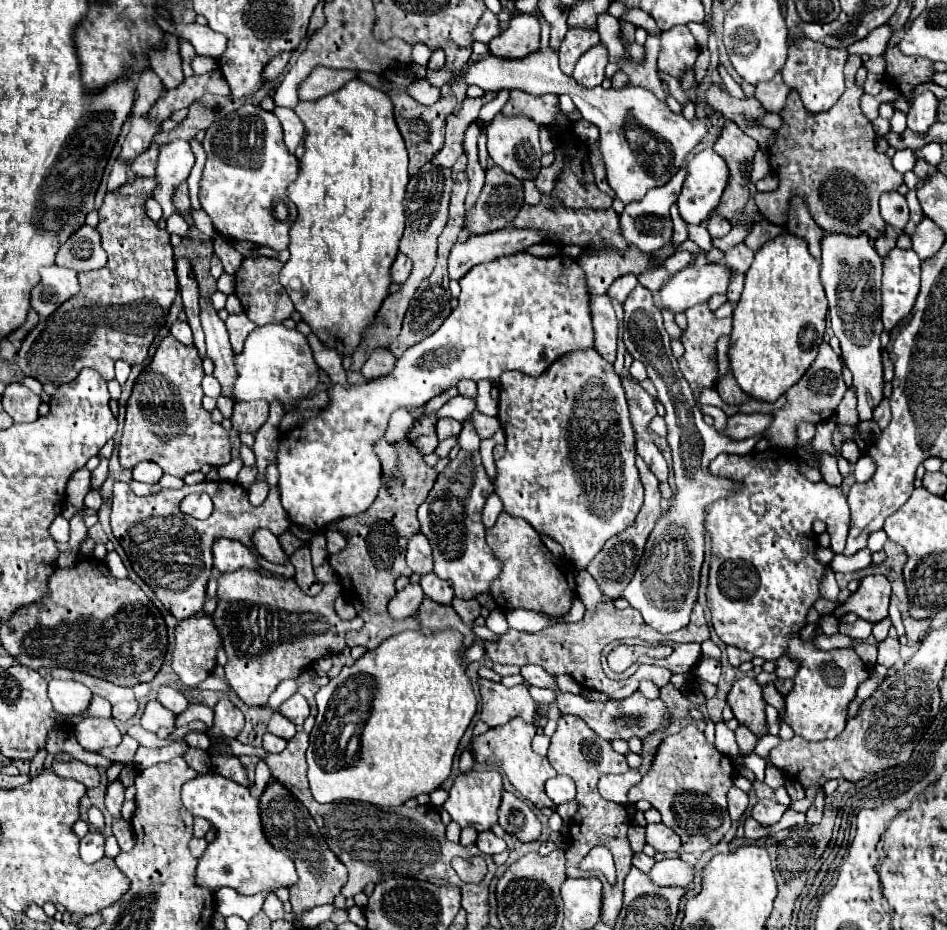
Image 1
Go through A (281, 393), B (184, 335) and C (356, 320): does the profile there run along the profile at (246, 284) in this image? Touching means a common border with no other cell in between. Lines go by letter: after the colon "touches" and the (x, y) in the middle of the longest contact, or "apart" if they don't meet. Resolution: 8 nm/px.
A: touches (269, 323)
B: apart
C: touches (284, 288)

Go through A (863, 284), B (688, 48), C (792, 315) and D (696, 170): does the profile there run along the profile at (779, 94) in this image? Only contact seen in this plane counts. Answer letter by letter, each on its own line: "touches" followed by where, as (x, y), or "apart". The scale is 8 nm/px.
A: apart
B: apart
C: apart
D: apart

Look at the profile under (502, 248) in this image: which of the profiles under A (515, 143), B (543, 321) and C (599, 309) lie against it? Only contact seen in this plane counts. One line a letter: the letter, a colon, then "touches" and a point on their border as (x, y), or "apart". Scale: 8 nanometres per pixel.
A: apart
B: touches (489, 261)
C: apart

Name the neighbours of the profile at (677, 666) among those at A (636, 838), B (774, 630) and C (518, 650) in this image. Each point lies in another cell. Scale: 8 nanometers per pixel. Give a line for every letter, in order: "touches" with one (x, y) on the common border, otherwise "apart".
A: apart
B: apart
C: touches (658, 666)

